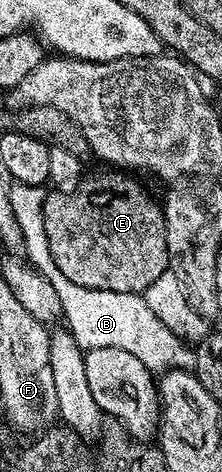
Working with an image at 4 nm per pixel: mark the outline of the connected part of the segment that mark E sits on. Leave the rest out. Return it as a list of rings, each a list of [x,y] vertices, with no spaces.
[[[103,169],[100,175],[88,174],[79,183],[79,187],[73,193],[66,195],[60,191],[52,190],[47,196],[43,206],[43,216],[45,217],[45,237],[49,237],[49,253],[51,262],[55,263],[61,273],[69,277],[76,285],[85,286],[88,290],[112,290],[113,293],[133,293],[140,294],[161,277],[169,269],[169,245],[167,244],[167,230],[165,229],[165,217],[160,200],[154,199],[141,184],[138,183],[134,174],[123,169]]]

